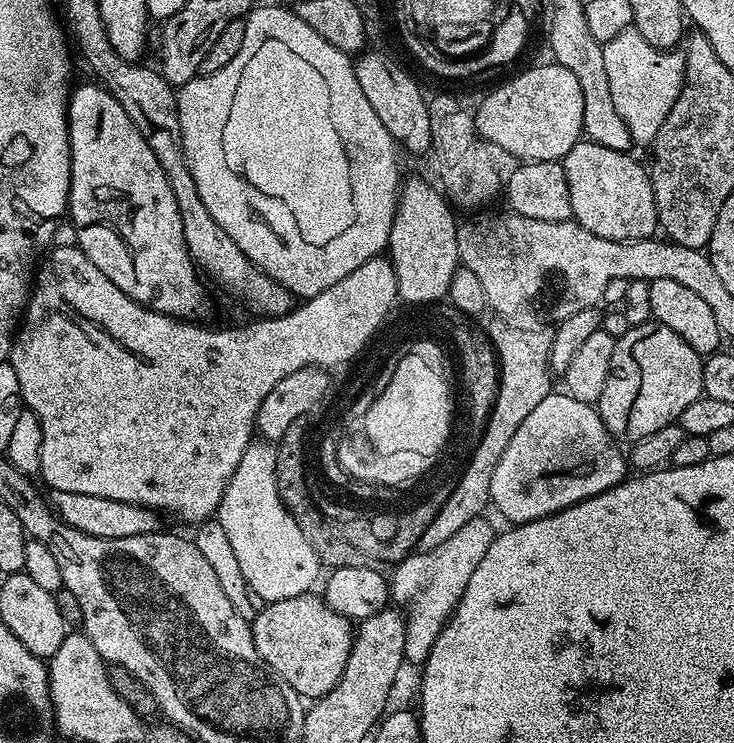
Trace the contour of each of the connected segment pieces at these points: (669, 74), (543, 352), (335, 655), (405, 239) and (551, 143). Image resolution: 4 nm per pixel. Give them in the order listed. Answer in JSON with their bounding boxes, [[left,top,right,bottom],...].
[[603,30,684,146],[418,318,554,552],[251,594,354,698],[386,176,461,304],[474,62,584,162]]

